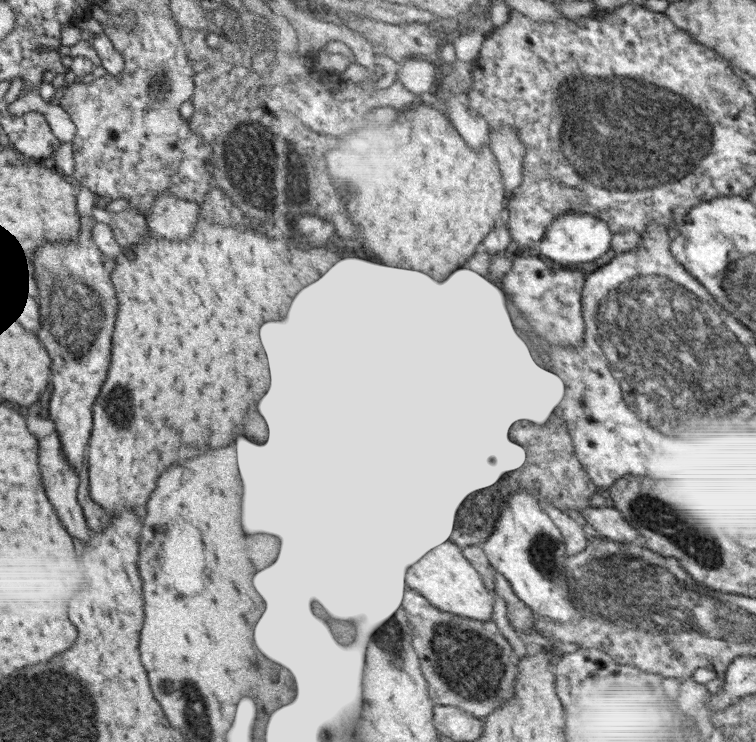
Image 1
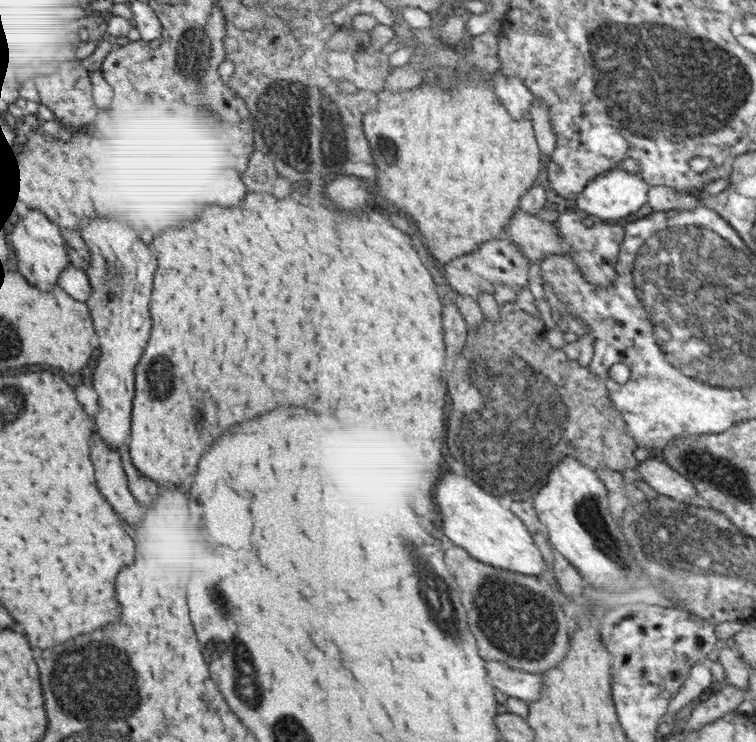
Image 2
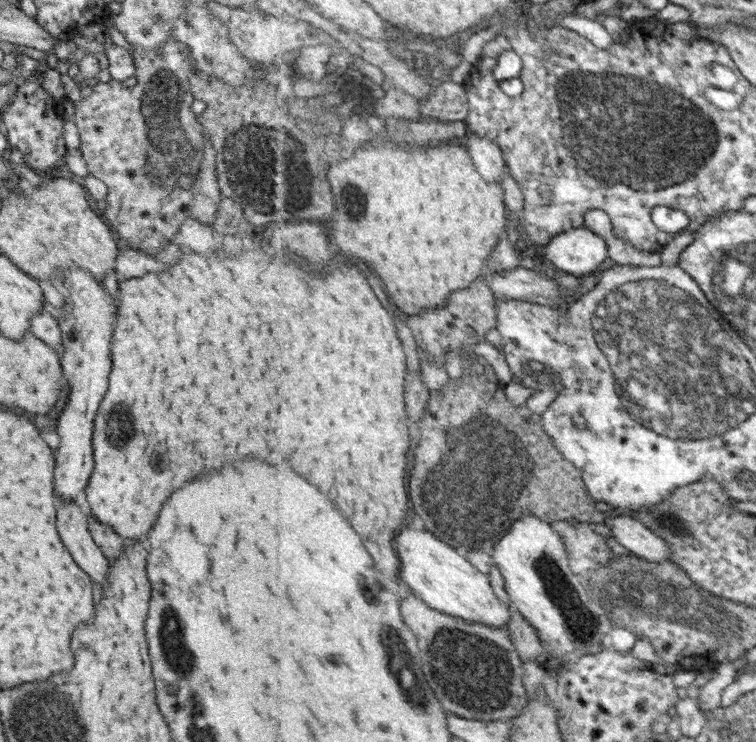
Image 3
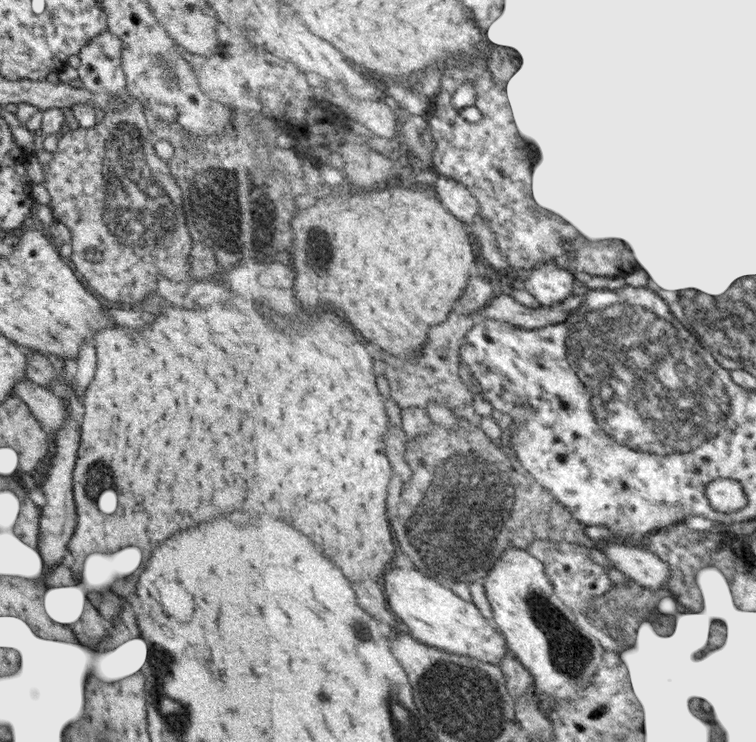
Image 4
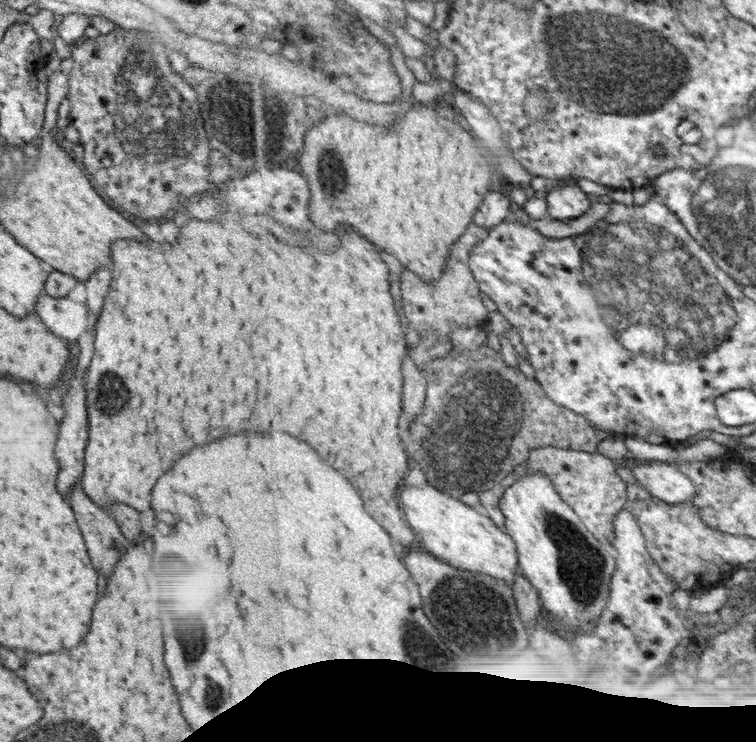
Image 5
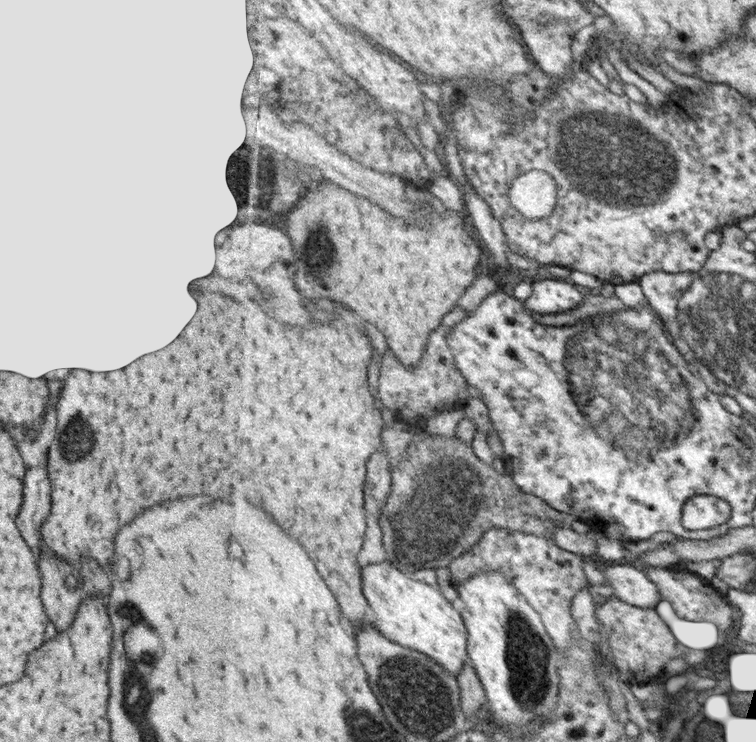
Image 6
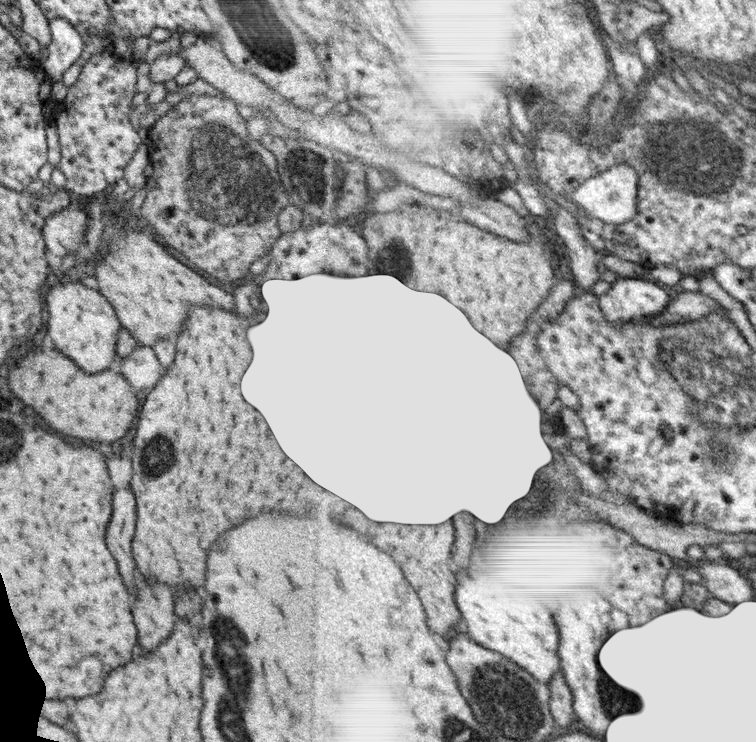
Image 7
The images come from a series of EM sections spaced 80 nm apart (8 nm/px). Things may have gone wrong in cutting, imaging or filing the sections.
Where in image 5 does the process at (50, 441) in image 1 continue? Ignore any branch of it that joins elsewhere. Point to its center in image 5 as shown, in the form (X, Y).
(105, 544)

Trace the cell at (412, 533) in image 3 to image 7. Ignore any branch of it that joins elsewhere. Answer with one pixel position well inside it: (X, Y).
(505, 618)

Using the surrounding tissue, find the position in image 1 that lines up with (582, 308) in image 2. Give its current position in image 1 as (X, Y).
(543, 356)

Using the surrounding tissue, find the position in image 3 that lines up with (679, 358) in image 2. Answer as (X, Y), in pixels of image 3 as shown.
(639, 409)

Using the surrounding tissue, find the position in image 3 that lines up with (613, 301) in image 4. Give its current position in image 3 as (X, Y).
(643, 281)

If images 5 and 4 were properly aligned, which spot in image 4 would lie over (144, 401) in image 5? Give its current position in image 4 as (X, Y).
(133, 494)

